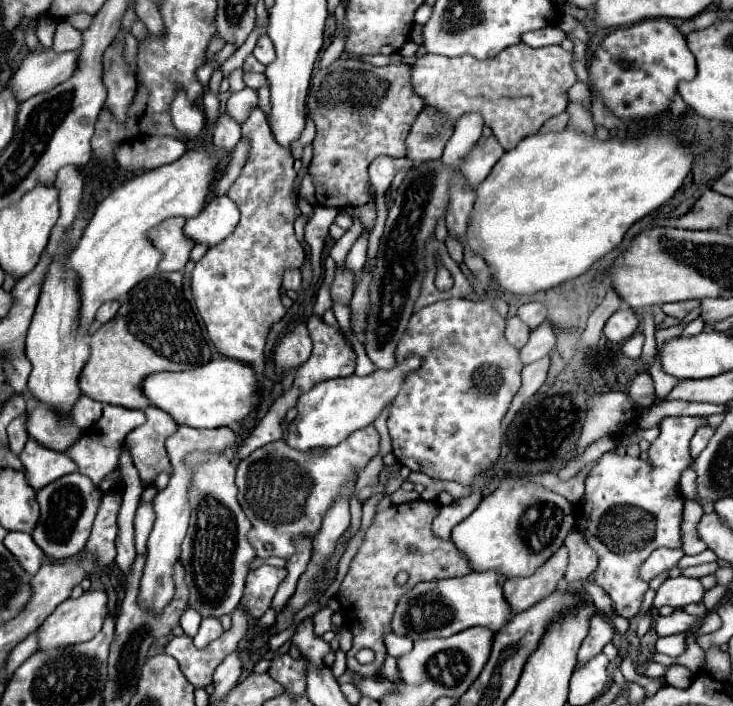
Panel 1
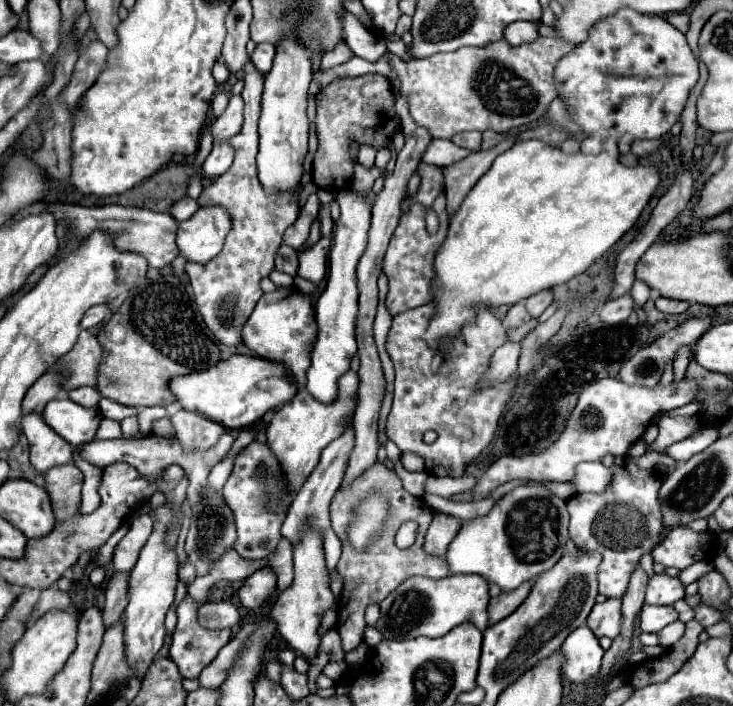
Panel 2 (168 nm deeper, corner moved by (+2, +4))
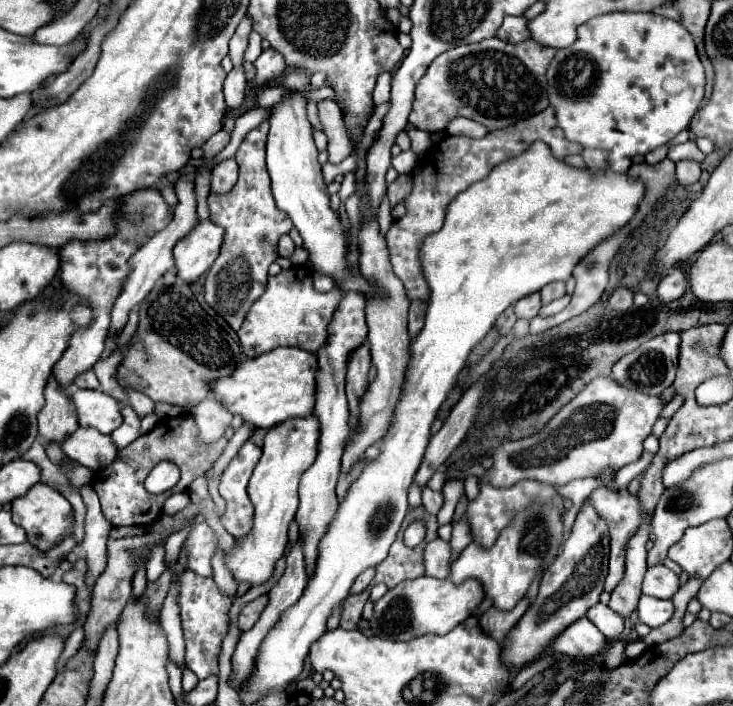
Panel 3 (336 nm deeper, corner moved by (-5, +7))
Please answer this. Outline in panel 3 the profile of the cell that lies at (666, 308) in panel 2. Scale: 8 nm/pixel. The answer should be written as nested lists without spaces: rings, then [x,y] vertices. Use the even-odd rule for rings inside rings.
[[[673,268],[667,272],[667,276],[661,278],[659,286],[657,286],[657,298],[661,302],[671,302],[671,300],[677,300],[685,294],[687,290],[687,278],[683,274],[683,270],[679,268]]]

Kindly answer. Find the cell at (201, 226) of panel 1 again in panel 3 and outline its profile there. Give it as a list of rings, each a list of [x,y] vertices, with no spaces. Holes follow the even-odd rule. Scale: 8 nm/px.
[[[207,220],[197,222],[197,226],[189,232],[189,236],[179,240],[179,244],[173,250],[173,256],[177,276],[183,282],[193,284],[199,280],[201,274],[205,274],[211,268],[211,264],[219,254],[223,234],[225,230],[221,226]]]

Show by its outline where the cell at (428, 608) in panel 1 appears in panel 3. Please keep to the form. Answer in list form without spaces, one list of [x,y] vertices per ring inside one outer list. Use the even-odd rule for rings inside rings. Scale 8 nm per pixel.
[[[421,576],[415,580],[405,580],[391,588],[381,600],[375,602],[373,618],[369,626],[375,636],[385,640],[413,640],[423,634],[447,634],[459,622],[467,620],[483,600],[483,588],[477,580],[467,580],[455,586],[449,578],[437,580]]]

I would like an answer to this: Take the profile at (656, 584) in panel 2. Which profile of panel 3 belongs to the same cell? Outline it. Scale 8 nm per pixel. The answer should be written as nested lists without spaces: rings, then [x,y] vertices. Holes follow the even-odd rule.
[[[663,564],[649,566],[643,580],[643,594],[655,598],[673,598],[679,590],[679,576]]]

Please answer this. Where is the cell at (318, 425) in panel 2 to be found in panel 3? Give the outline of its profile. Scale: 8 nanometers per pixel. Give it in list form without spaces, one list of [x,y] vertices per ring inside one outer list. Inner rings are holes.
[[[313,414],[307,418],[285,420],[273,426],[265,434],[263,456],[255,466],[247,486],[249,498],[255,508],[251,534],[235,538],[235,544],[225,554],[225,566],[233,574],[233,580],[237,584],[259,586],[271,578],[275,570],[275,562],[285,552],[287,528],[289,522],[295,518],[299,506],[299,494],[297,494],[299,478],[315,462],[317,442],[319,442],[319,420]]]

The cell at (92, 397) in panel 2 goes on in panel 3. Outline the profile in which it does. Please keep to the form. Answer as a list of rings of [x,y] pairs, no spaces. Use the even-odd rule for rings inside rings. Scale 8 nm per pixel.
[[[87,370],[87,372],[83,372],[83,374],[79,374],[79,376],[75,378],[75,386],[77,386],[77,388],[97,390],[97,388],[99,388],[99,380],[97,380],[97,376],[95,376],[93,370]]]

